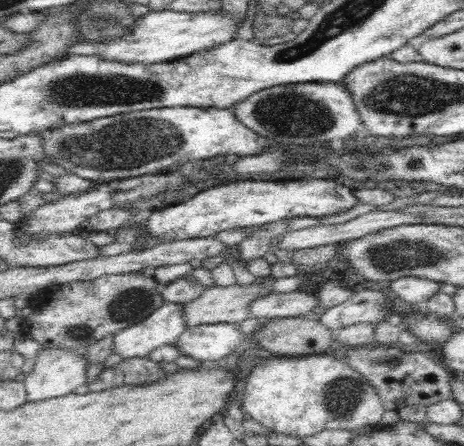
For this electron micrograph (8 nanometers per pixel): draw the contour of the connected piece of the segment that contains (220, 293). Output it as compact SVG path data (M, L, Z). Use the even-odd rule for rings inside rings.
M272 277L268 283L228 287L210 286L194 301L182 304L186 328L212 323L240 323L250 317L248 303L272 292Z

